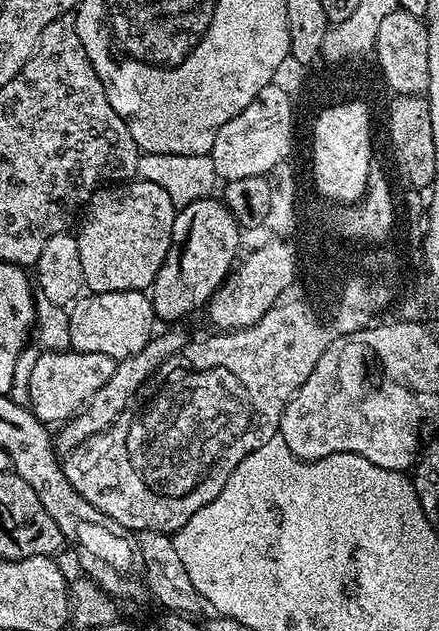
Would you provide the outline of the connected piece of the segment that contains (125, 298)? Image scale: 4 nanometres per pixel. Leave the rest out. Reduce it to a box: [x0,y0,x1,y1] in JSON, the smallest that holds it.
[68,290,155,362]

